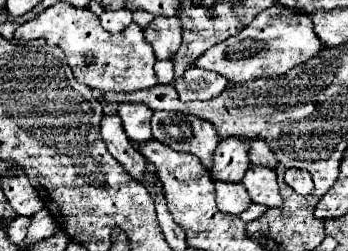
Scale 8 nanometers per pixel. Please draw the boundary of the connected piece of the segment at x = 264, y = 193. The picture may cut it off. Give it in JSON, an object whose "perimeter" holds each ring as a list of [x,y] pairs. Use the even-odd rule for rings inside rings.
{"perimeter":[[[250,166],[242,184],[246,186],[252,202],[264,204],[268,208],[280,208],[282,196],[276,180],[276,172],[266,166]]]}

